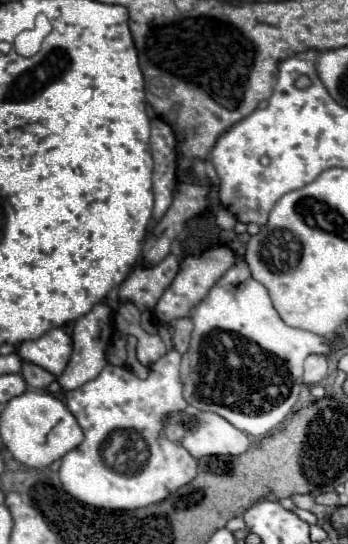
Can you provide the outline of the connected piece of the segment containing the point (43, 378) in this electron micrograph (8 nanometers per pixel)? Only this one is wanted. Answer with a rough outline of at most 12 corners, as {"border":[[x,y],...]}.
{"border":[[22,364],[28,386],[38,390],[48,388],[54,380],[48,370],[30,364]]}

